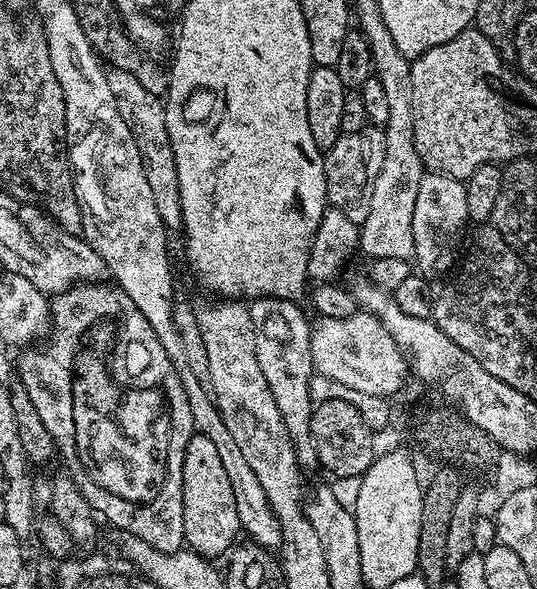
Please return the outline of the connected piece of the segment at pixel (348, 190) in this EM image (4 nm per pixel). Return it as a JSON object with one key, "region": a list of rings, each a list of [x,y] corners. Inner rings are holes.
{"region":[[[372,124],[364,126],[359,132],[341,134],[333,147],[324,151],[328,205],[343,212],[343,216],[352,222],[359,224],[367,220],[367,211],[371,209],[371,191],[375,189],[375,176],[379,176],[379,168],[383,168],[383,152],[387,152],[384,129]]]}

